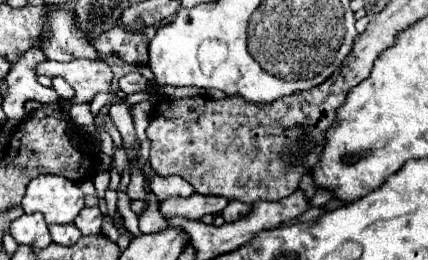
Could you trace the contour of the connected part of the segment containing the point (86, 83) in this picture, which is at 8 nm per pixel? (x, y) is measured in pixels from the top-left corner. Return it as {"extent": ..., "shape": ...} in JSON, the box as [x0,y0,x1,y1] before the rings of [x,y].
{"extent":[36,60,112,111],"shape":[[[46,60],[42,64],[38,64],[36,68],[36,74],[46,74],[46,76],[62,76],[66,82],[70,82],[70,86],[74,88],[76,96],[74,98],[67,99],[64,102],[68,102],[69,105],[61,104],[62,110],[68,111],[71,104],[88,104],[92,102],[92,98],[98,94],[98,92],[112,92],[112,70],[106,62],[102,60],[72,60],[72,62],[52,62],[52,60]]]}

